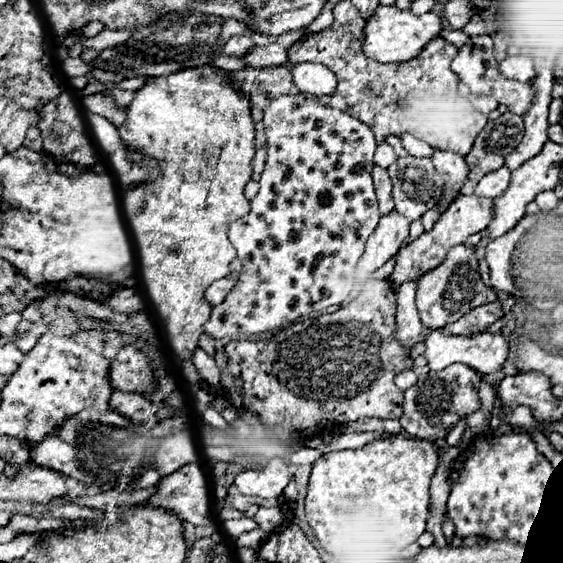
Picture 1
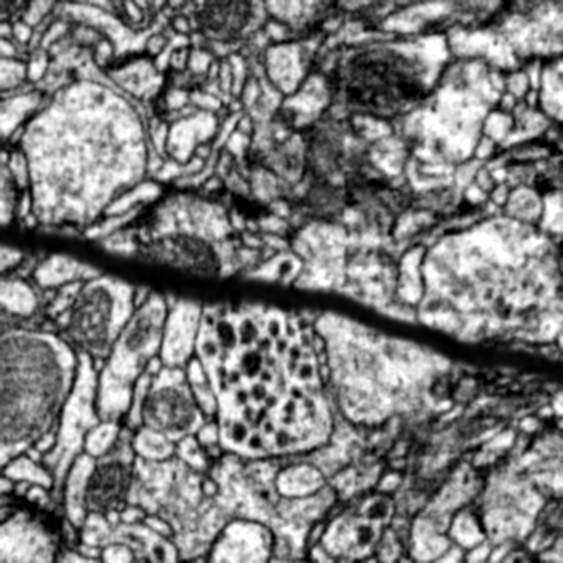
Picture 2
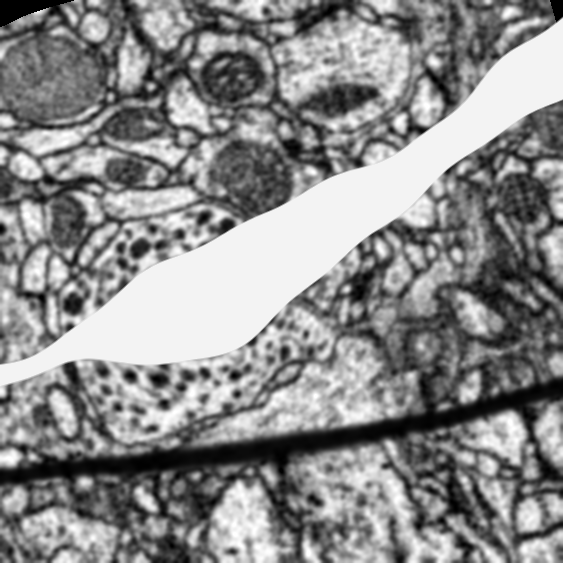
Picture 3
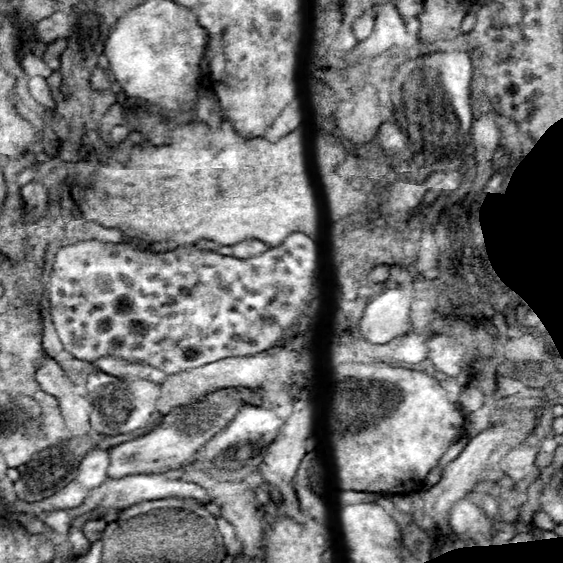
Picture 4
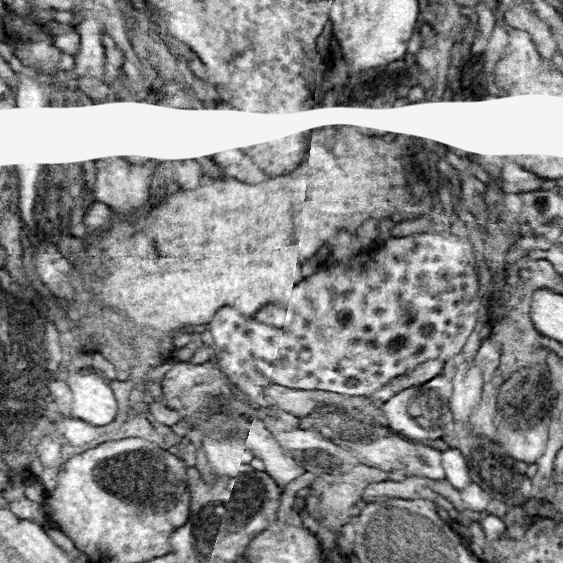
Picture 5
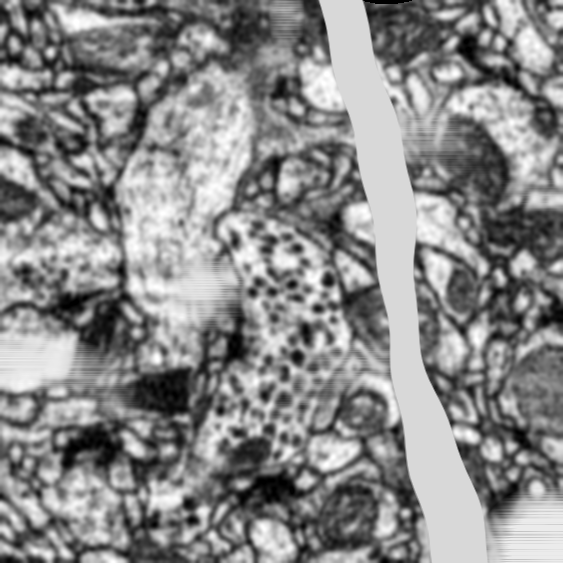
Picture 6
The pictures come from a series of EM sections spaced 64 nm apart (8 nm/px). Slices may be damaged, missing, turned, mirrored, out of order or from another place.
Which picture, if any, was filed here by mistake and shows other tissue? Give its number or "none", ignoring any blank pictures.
none

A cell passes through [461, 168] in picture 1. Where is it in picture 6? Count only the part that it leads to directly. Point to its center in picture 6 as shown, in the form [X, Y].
[324, 452]

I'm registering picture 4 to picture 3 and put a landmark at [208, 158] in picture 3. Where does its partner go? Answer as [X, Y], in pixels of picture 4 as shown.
[282, 398]

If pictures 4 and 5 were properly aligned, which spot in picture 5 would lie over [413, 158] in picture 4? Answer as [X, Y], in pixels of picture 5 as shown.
[81, 243]

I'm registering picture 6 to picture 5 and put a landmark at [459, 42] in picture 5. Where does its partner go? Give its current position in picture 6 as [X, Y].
[54, 436]

